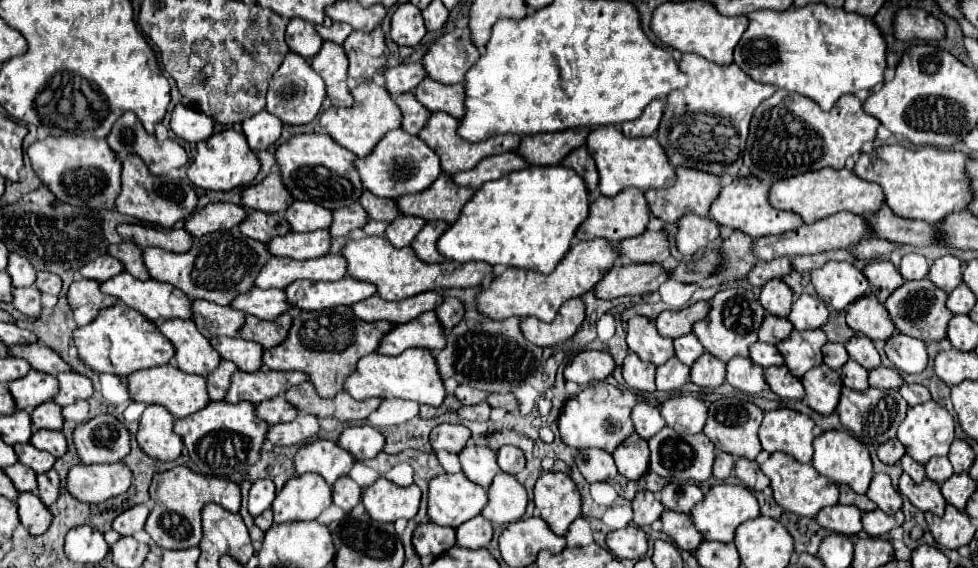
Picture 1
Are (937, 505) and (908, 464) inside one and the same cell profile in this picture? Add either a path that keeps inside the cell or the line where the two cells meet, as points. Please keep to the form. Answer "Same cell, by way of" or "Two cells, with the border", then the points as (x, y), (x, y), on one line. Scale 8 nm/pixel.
Two cells, with the border (904, 473), (907, 473), (909, 476), (911, 476), (915, 484), (920, 484), (921, 482), (923, 482), (923, 480), (926, 479)

